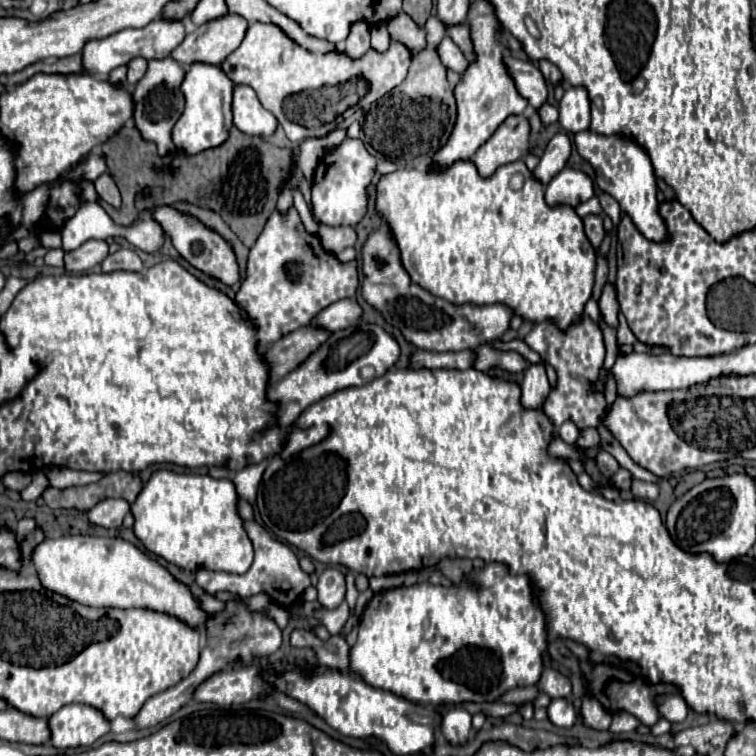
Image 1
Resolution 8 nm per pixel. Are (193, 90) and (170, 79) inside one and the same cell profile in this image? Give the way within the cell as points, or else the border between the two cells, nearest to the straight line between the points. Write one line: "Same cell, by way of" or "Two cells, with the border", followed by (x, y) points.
Two cells, with the border (177, 150), (171, 137), (171, 131), (183, 110), (183, 94), (180, 92), (179, 87), (182, 83), (185, 69)

